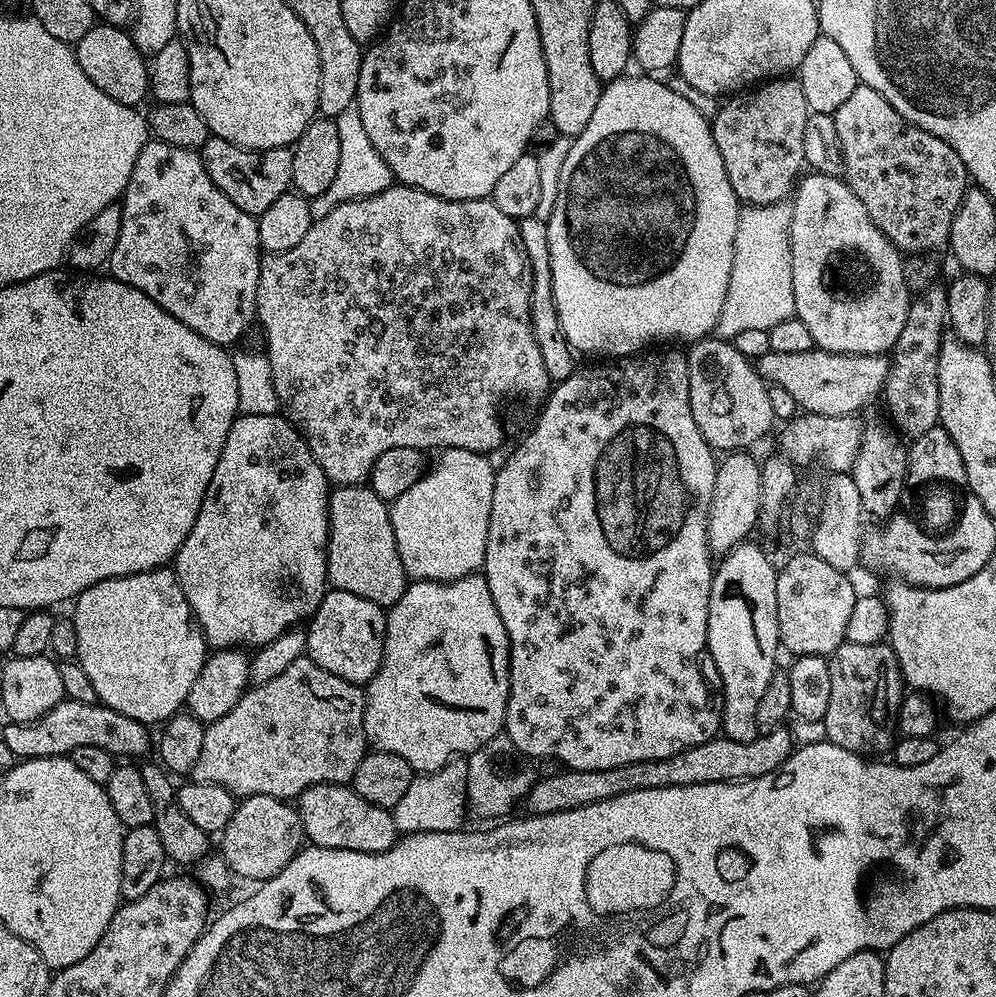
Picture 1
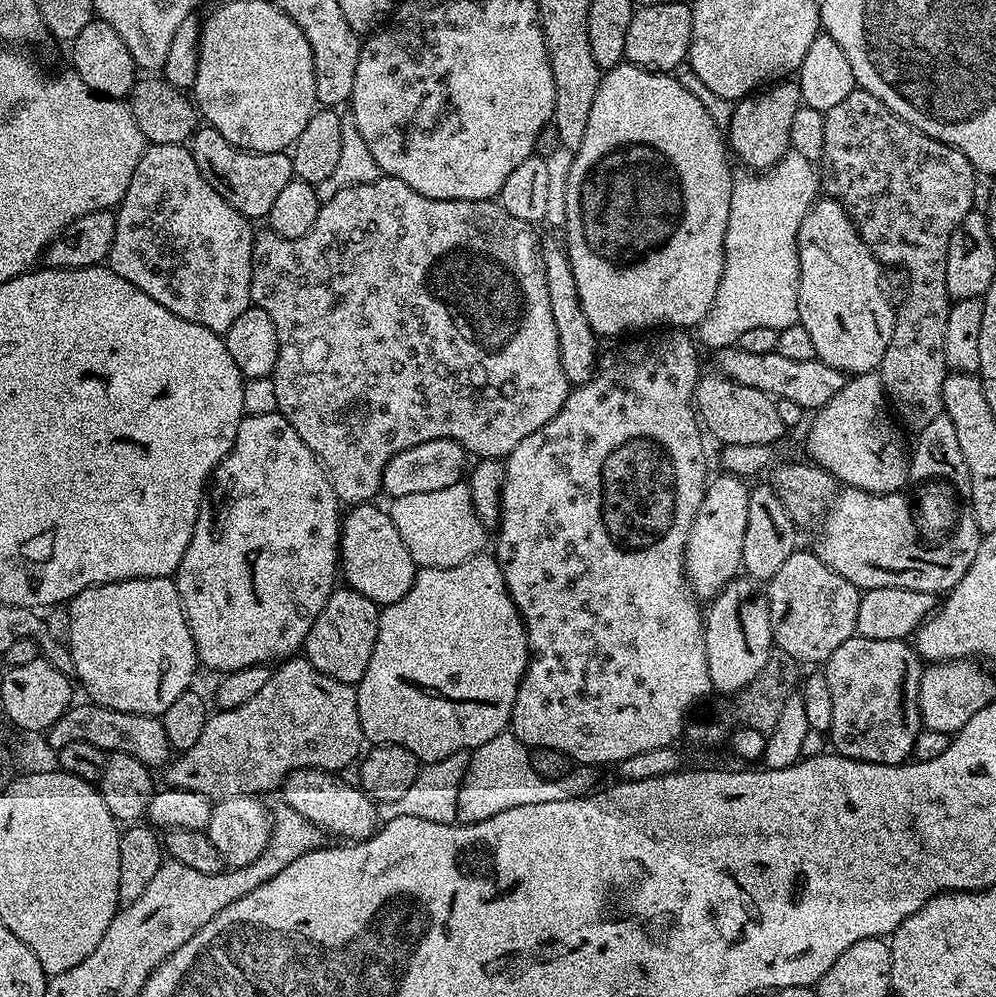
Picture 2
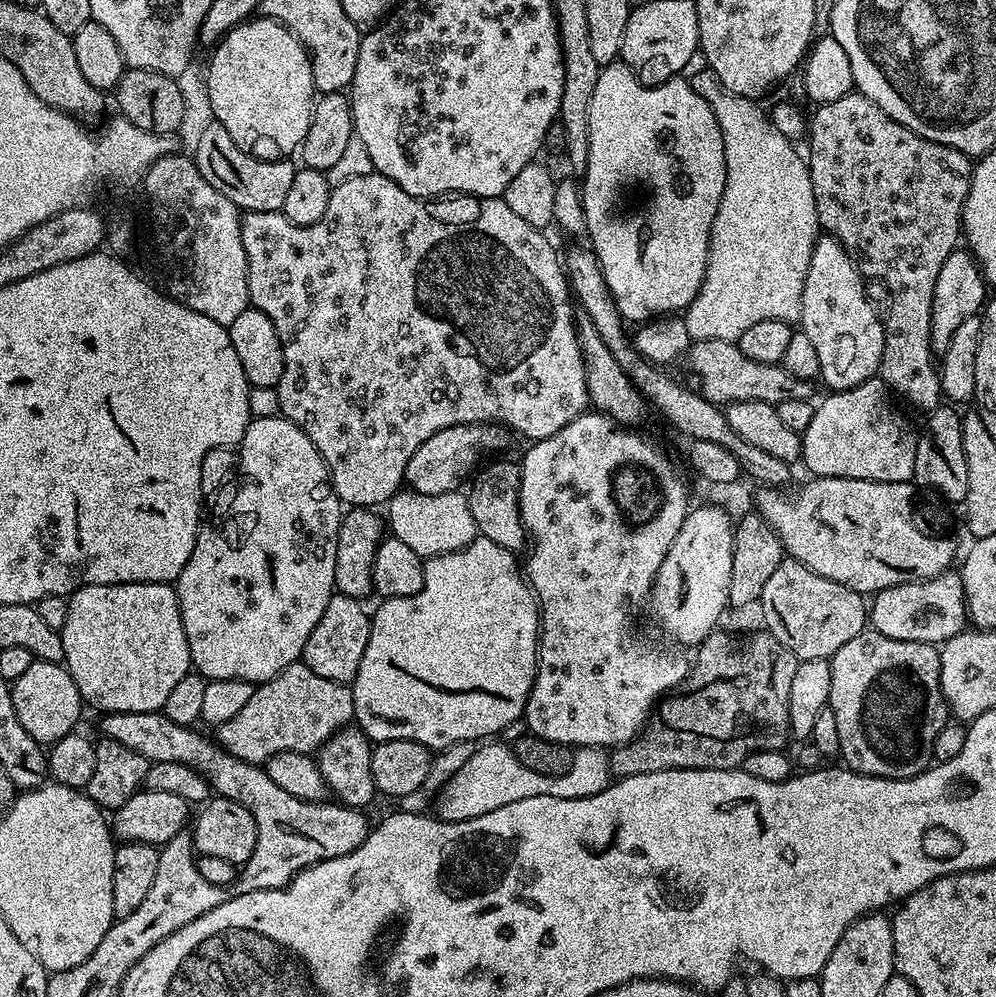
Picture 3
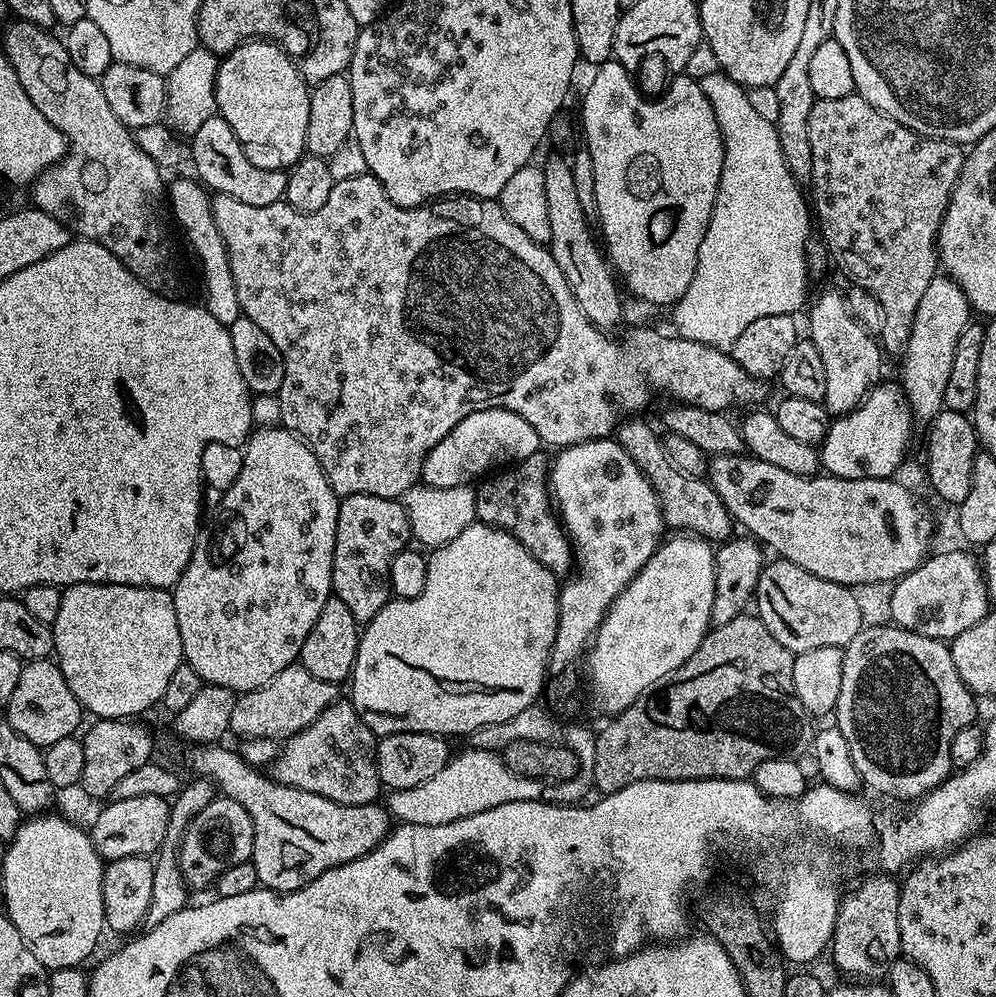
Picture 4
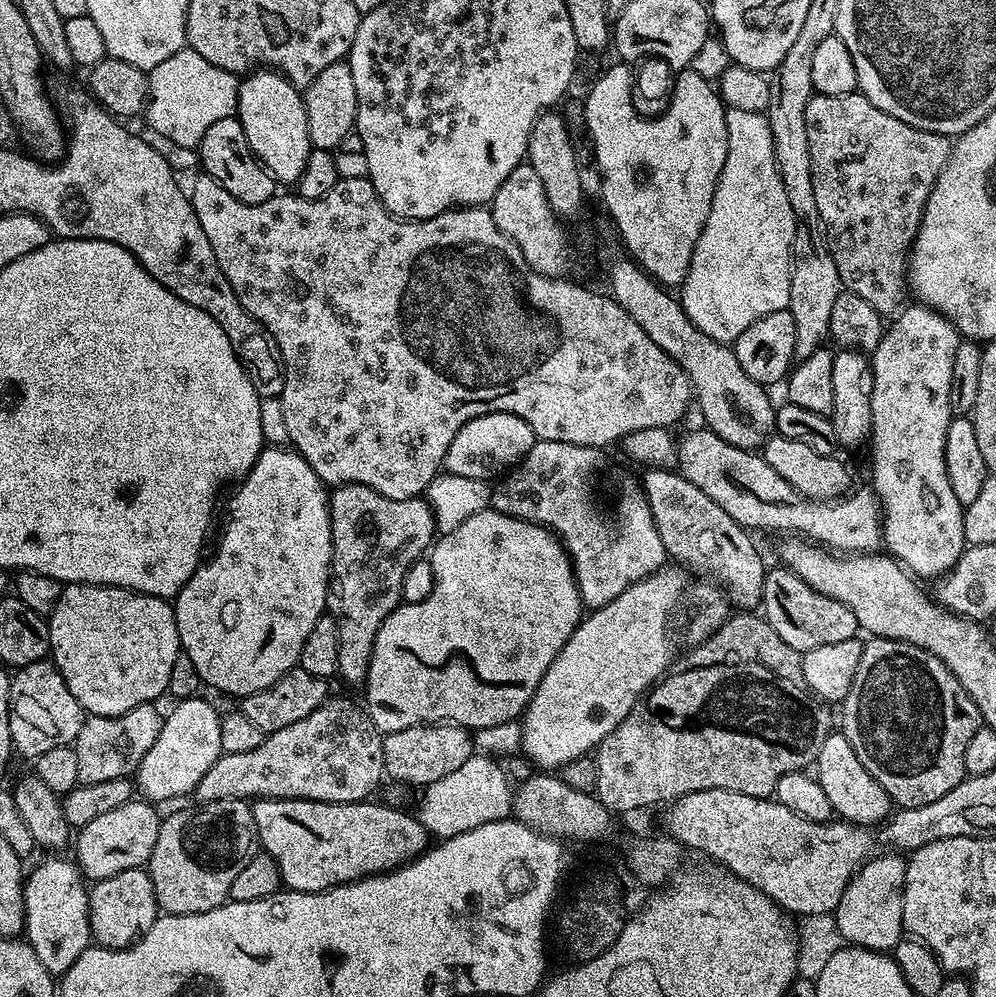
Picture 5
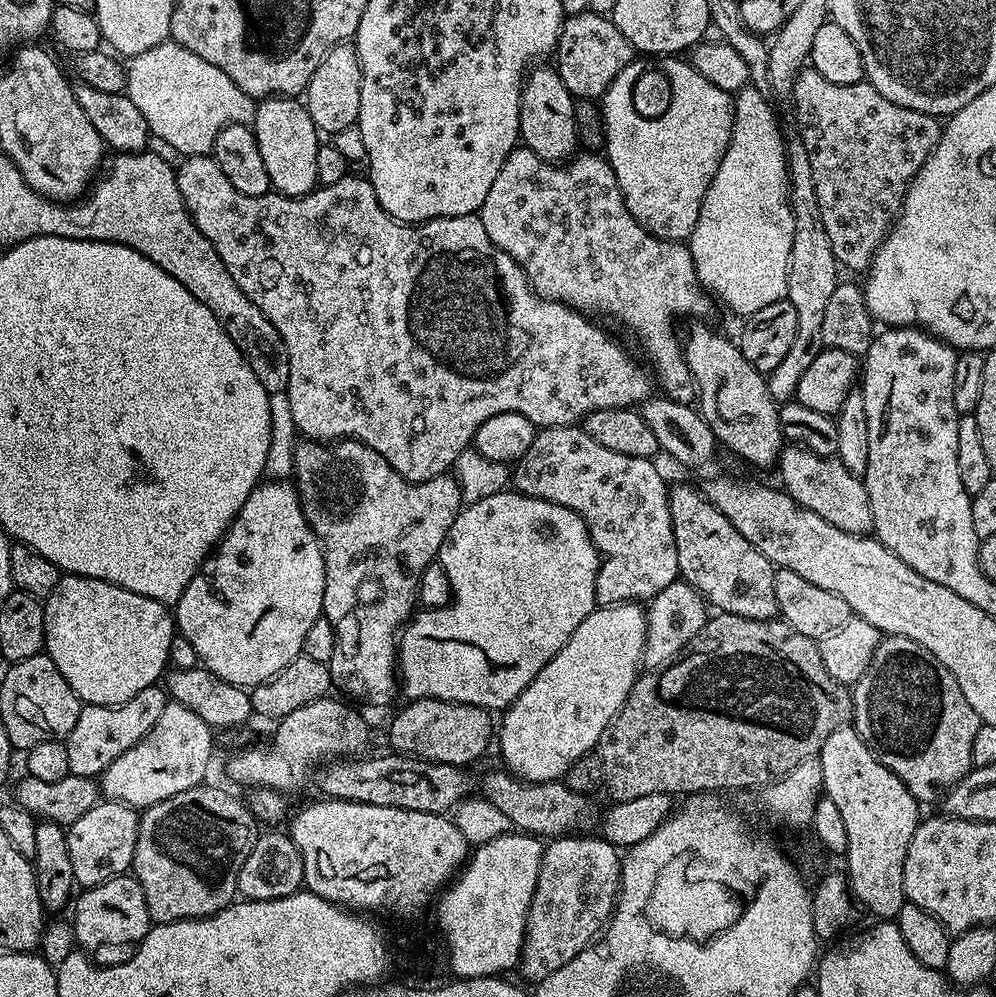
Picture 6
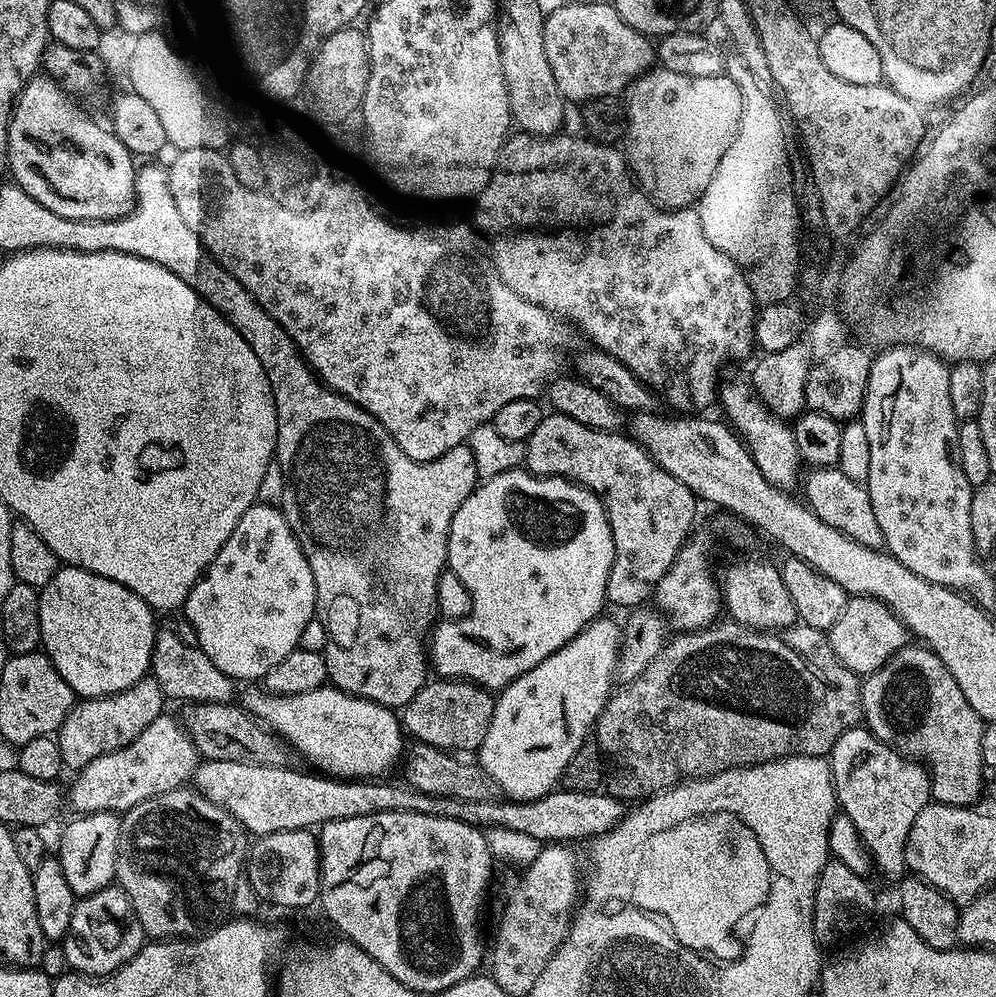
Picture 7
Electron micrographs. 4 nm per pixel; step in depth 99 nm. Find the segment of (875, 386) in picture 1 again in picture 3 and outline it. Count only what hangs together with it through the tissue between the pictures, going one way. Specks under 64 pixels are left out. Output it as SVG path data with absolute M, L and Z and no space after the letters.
M698 340L689 347L686 361L692 367L694 375L700 379L698 391L711 404L727 406L738 402L766 402L767 404L781 404L790 402L790 398L812 400L813 385L807 380L794 378L780 364L754 362L754 358L746 358L742 354L739 343L731 340Z

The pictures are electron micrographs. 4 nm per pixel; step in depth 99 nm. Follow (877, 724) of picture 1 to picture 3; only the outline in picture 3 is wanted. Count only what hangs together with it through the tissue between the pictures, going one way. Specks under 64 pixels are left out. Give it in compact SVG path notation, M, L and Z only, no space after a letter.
M865 630L858 633L842 650L838 650L830 657L832 670L830 672L830 698L828 707L831 708L834 718L838 722L838 742L840 743L839 755L844 756L843 763L856 772L867 776L881 776L882 778L914 778L925 772L933 763L934 738L950 722L948 704L944 701L944 691L940 688L940 654L935 644L923 644L922 642L902 642L898 638L886 638L886 634L875 630Z

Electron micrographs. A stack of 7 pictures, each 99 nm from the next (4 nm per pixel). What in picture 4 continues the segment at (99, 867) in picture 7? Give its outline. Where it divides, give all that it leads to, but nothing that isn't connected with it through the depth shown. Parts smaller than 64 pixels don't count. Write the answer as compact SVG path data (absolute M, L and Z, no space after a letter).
M147 796L146 798L122 798L112 800L96 816L90 827L92 845L98 850L101 860L117 860L131 856L147 856L159 853L166 828L169 801L163 796Z

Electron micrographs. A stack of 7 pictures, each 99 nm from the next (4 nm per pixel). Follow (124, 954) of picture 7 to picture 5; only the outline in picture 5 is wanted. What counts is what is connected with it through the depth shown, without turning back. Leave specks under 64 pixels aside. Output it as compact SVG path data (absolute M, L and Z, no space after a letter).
M144 868L122 870L122 874L114 874L105 880L97 880L91 885L88 893L88 917L92 927L93 941L101 948L131 948L141 936L154 926L158 915L158 905L154 894L154 882L150 882Z

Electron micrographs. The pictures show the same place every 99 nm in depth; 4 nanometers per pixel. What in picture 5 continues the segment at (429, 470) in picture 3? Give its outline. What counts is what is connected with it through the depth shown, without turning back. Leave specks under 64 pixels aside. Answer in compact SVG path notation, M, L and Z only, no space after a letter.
M505 412L480 415L458 430L458 434L450 444L450 449L447 450L444 468L449 475L488 480L515 467L519 460L533 448L535 441L529 423L523 421L518 415Z

